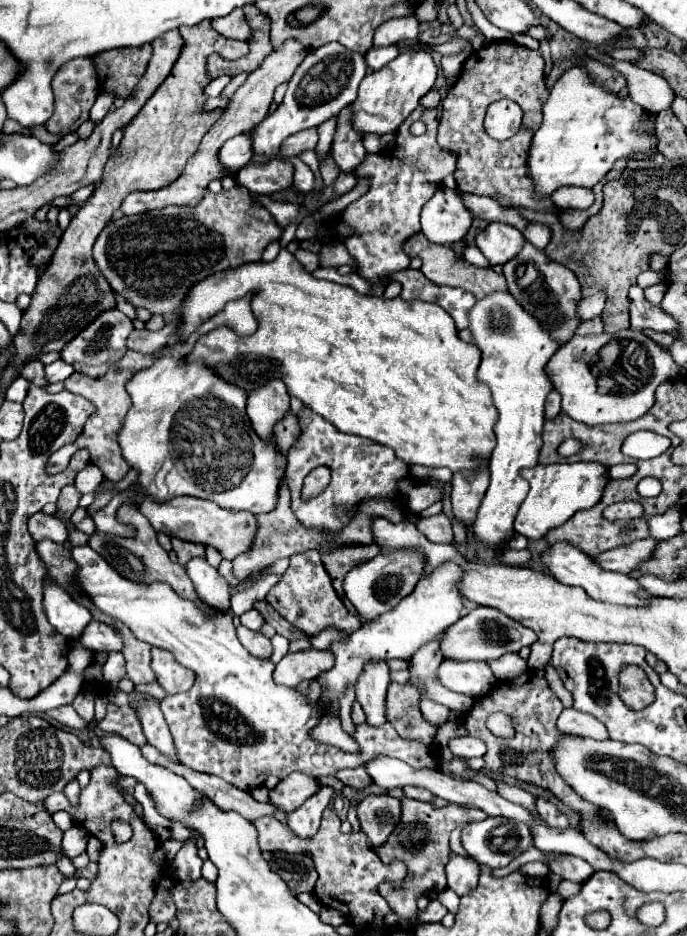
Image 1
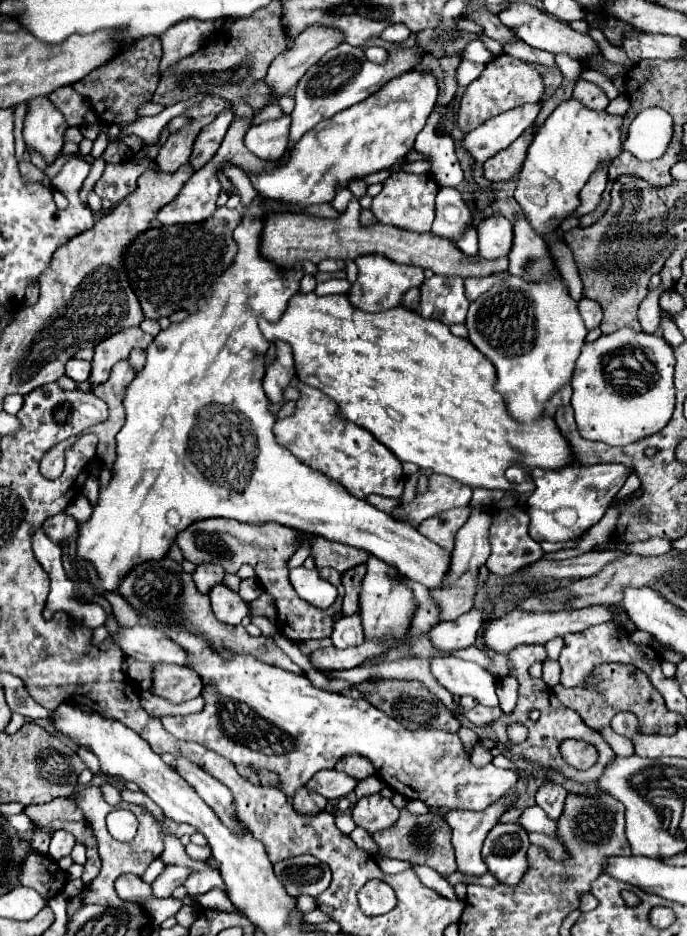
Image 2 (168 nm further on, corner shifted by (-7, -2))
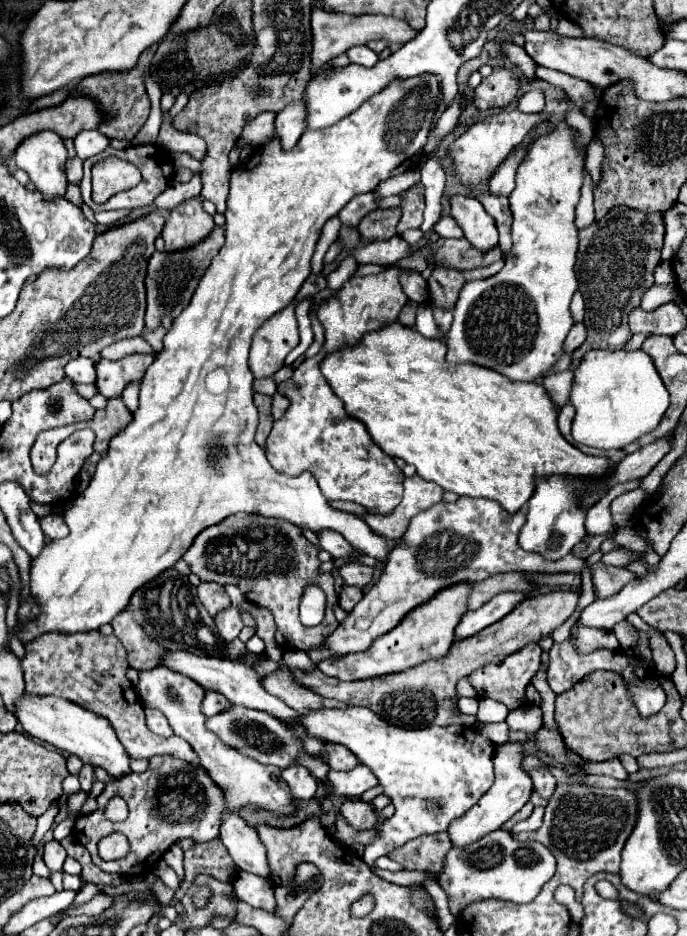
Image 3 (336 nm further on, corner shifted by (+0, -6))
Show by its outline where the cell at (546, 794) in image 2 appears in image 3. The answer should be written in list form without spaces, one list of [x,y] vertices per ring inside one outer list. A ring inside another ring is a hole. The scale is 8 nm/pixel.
[[[546,766],[532,770],[530,776],[532,776],[532,782],[534,782],[534,792],[536,792],[538,796],[542,796],[544,800],[550,800],[550,798],[552,798],[552,792],[556,790],[556,780],[554,780],[554,776],[546,770]]]

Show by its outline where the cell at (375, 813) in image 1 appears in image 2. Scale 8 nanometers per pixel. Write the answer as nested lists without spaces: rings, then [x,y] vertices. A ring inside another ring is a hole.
[[[373,794],[367,798],[359,798],[351,810],[353,822],[365,828],[369,834],[375,834],[383,828],[389,828],[399,818],[399,810],[391,804],[389,798],[381,794]]]

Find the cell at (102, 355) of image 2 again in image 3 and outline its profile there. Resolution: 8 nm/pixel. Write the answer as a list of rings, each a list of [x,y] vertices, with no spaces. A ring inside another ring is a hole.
[[[128,354],[120,360],[102,358],[96,362],[96,388],[102,396],[120,396],[124,386],[132,380],[140,380],[146,368],[152,364],[152,354]]]

